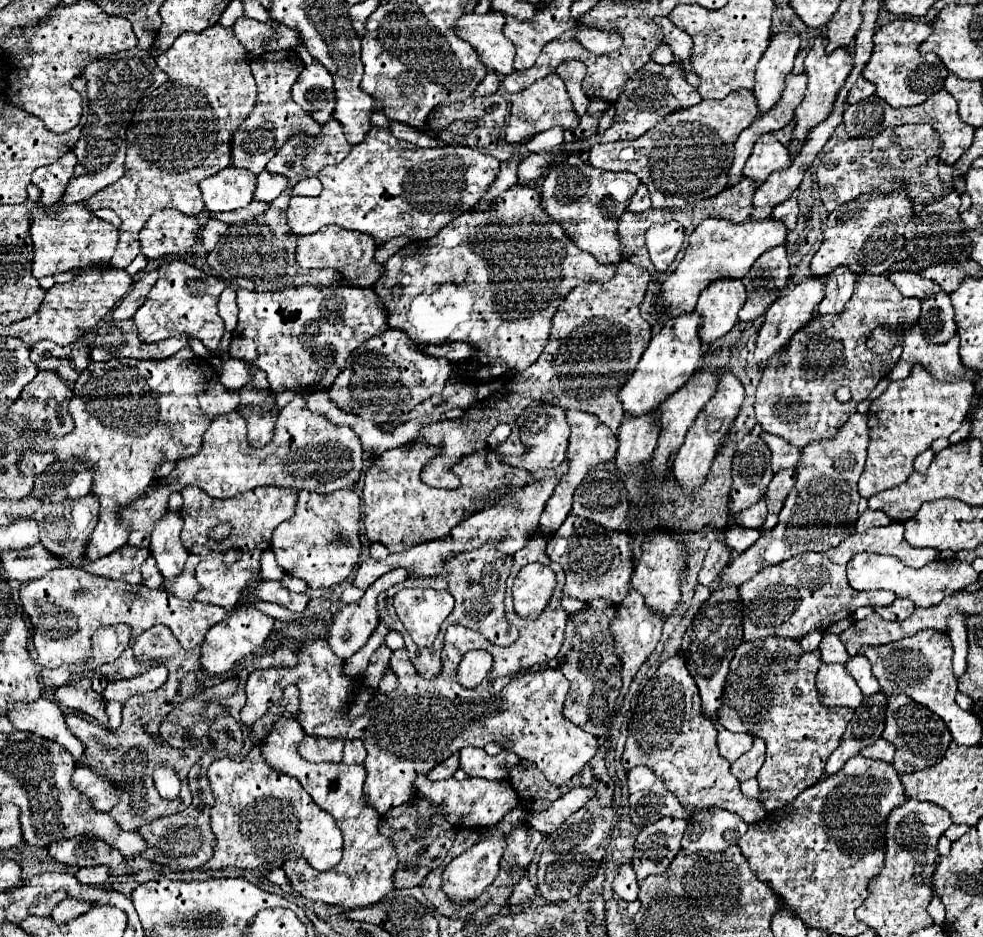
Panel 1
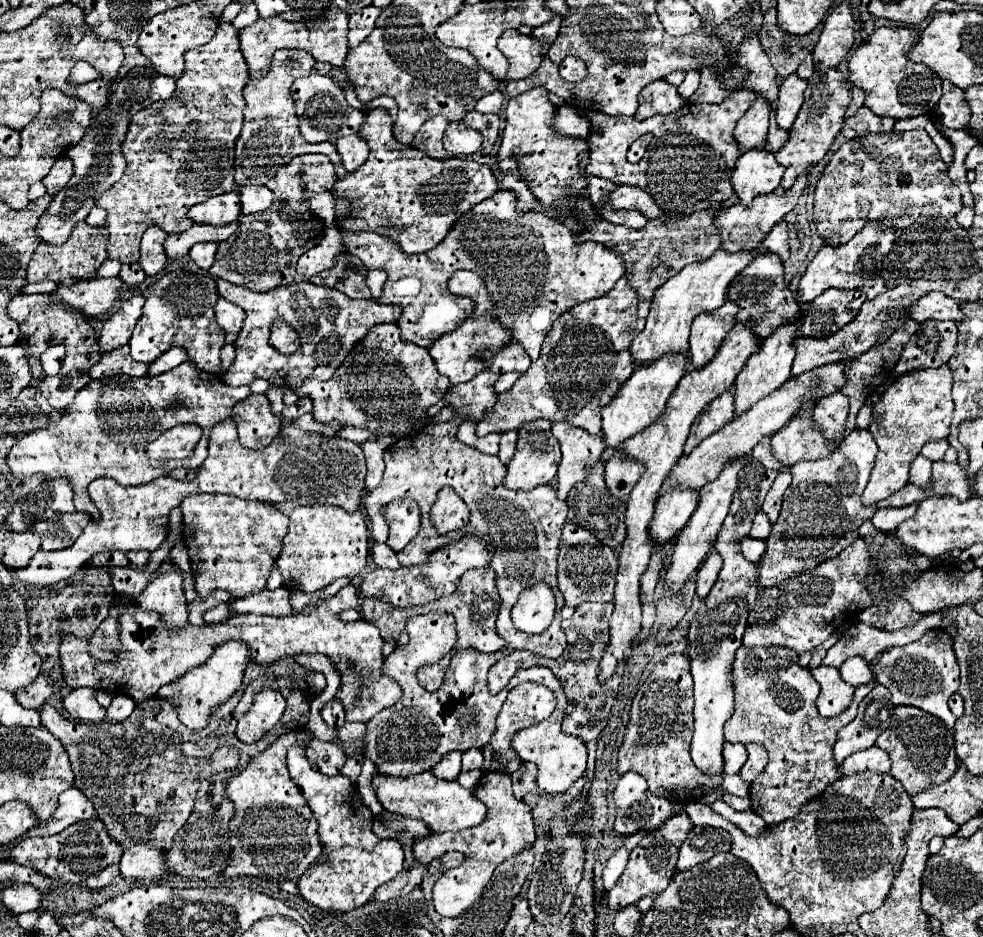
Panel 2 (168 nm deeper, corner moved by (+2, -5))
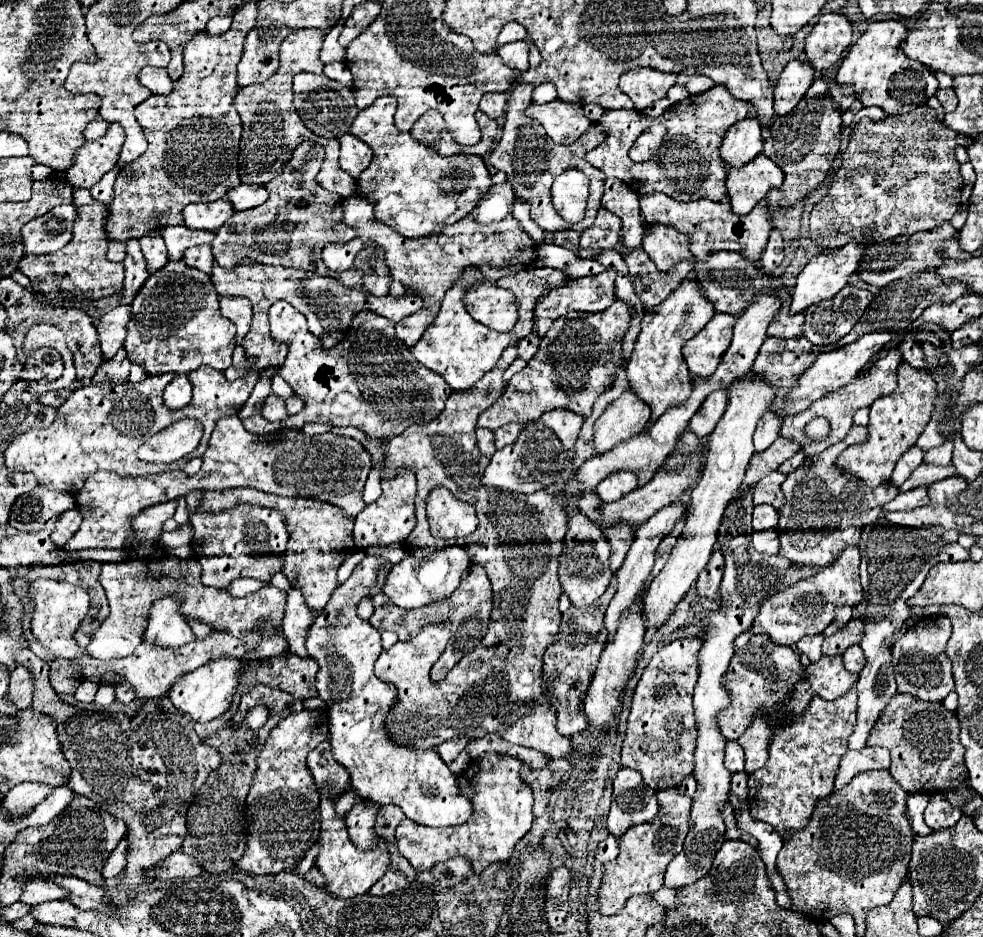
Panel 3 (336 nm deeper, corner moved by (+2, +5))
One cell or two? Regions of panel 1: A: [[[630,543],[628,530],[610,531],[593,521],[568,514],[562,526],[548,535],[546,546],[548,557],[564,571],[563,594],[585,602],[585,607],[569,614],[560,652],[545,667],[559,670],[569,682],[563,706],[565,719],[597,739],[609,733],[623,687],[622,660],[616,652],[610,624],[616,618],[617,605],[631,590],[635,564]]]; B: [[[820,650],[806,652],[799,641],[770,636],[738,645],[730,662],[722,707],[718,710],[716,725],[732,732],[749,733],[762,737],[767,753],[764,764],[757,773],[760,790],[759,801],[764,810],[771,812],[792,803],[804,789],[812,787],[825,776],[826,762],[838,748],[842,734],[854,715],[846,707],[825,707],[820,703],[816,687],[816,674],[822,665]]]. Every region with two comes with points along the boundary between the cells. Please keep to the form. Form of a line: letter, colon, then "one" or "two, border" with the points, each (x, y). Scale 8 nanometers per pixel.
A: two, border (585, 602), (593, 598), (602, 597), (611, 600), (616, 605)
B: one

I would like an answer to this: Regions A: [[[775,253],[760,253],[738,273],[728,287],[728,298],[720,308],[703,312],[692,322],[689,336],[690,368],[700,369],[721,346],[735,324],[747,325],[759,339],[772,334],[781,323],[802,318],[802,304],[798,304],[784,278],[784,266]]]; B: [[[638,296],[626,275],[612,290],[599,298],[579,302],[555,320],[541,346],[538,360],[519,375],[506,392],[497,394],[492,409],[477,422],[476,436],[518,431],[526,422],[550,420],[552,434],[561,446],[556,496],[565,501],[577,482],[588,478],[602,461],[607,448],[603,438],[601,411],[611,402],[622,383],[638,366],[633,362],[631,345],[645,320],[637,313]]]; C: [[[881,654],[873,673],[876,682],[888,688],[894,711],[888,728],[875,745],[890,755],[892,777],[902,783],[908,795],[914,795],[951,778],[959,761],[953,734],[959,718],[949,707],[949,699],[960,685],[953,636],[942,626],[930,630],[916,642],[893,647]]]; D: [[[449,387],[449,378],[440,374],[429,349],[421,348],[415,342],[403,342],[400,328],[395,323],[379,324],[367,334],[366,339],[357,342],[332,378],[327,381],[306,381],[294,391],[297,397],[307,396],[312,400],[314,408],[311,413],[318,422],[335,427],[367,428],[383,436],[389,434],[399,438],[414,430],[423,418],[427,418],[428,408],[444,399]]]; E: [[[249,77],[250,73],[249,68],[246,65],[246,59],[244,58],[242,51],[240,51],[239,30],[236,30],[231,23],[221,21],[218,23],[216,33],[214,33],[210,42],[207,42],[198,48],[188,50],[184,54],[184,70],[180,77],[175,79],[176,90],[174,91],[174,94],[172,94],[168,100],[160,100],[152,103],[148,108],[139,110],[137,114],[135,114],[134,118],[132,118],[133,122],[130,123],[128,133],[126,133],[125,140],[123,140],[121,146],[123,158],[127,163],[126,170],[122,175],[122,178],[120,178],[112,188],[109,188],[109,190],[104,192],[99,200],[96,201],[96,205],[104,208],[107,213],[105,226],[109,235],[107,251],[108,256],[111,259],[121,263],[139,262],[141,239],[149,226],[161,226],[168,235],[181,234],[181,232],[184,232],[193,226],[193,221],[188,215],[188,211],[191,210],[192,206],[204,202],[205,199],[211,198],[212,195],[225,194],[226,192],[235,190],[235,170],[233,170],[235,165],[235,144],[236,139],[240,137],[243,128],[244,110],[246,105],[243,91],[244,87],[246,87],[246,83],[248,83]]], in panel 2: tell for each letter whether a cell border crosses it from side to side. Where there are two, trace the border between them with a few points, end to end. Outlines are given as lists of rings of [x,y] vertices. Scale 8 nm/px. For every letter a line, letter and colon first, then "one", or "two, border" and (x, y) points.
A: two, border (727, 299), (732, 300), (739, 308), (735, 316), (737, 323)
B: two, border (551, 423), (557, 420), (568, 421), (594, 435), (602, 435)
C: two, border (894, 707), (898, 704), (914, 705), (935, 715), (952, 729)
D: one
E: one

